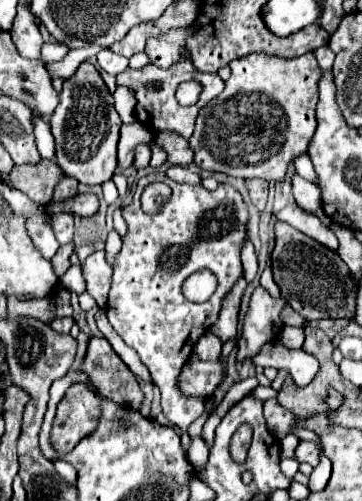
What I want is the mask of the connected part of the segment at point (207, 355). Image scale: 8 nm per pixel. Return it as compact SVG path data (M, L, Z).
M207 331L205 337L201 337L195 345L195 355L201 359L201 361L217 361L219 353L221 353L221 341L215 339L215 335L211 331Z

